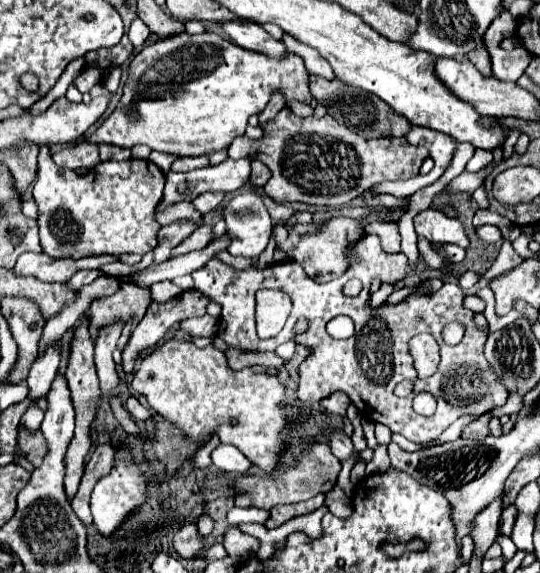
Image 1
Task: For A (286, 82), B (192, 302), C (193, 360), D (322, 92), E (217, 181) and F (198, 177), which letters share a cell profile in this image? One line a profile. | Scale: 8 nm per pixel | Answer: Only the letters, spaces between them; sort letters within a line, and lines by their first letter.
A
B
C
D
E F

